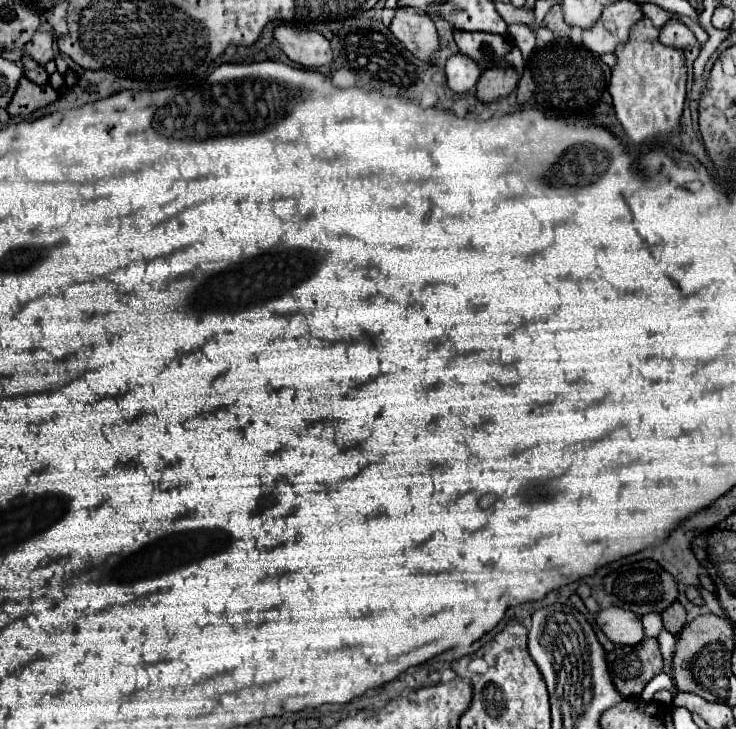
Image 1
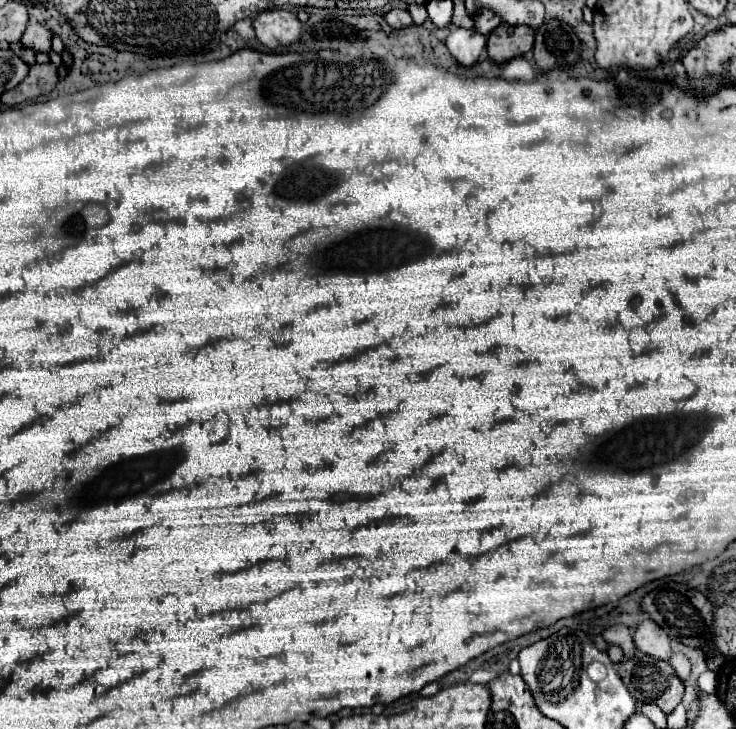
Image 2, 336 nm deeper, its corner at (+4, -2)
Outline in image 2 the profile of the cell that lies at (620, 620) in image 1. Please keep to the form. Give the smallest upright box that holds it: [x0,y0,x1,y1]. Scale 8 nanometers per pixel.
[632,619,672,661]

